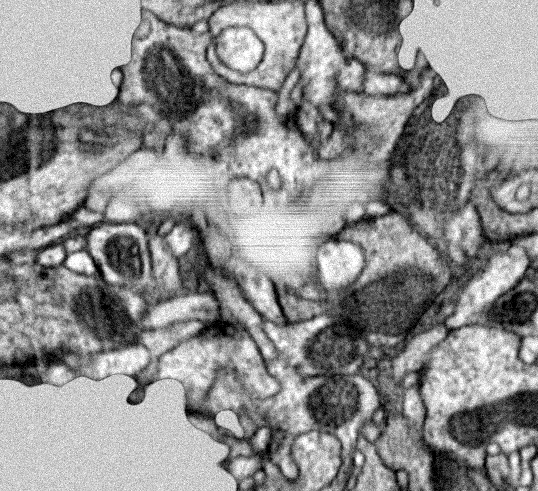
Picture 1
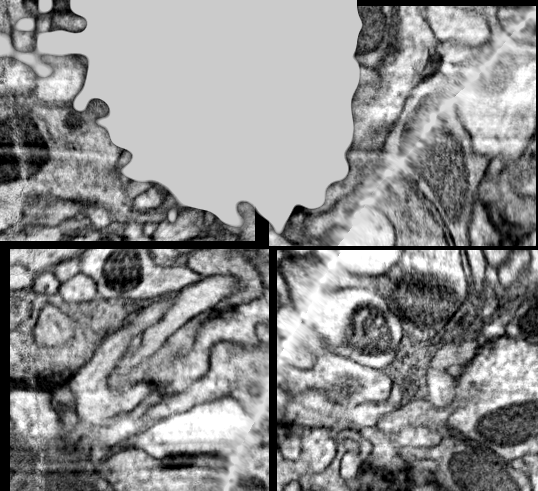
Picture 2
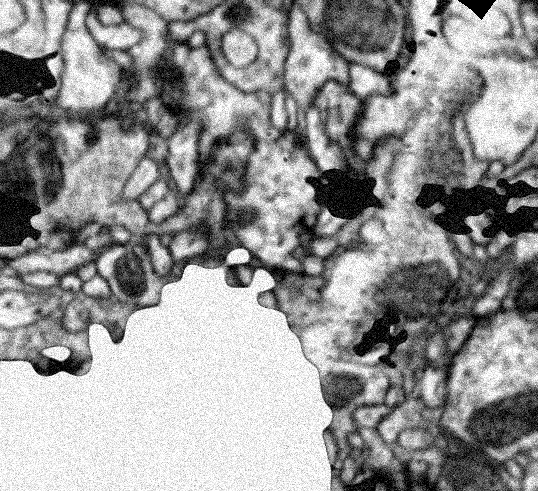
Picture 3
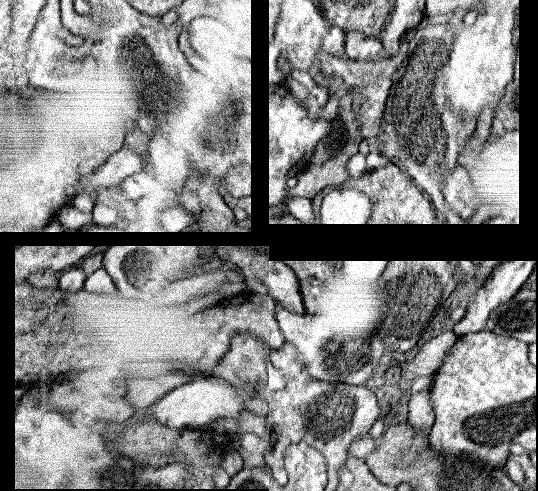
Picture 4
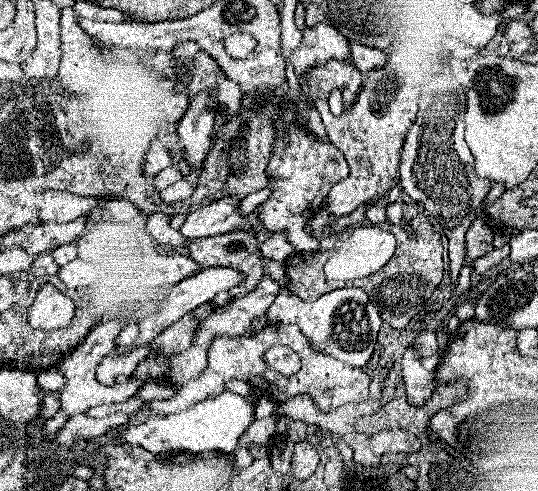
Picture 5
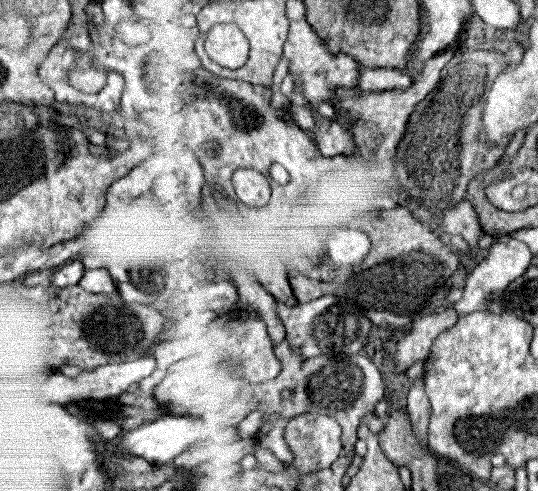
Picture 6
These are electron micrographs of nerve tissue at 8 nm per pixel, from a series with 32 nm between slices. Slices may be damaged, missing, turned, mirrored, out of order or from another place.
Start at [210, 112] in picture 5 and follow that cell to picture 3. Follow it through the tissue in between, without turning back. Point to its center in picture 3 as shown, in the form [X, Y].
[183, 154]

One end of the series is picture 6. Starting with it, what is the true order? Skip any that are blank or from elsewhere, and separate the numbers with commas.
6, 1, 4, 3, 2, 5

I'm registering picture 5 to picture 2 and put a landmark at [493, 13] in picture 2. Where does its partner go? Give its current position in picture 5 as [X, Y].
[500, 13]

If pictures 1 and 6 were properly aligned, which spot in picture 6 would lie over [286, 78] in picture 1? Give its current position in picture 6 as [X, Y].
[274, 73]

